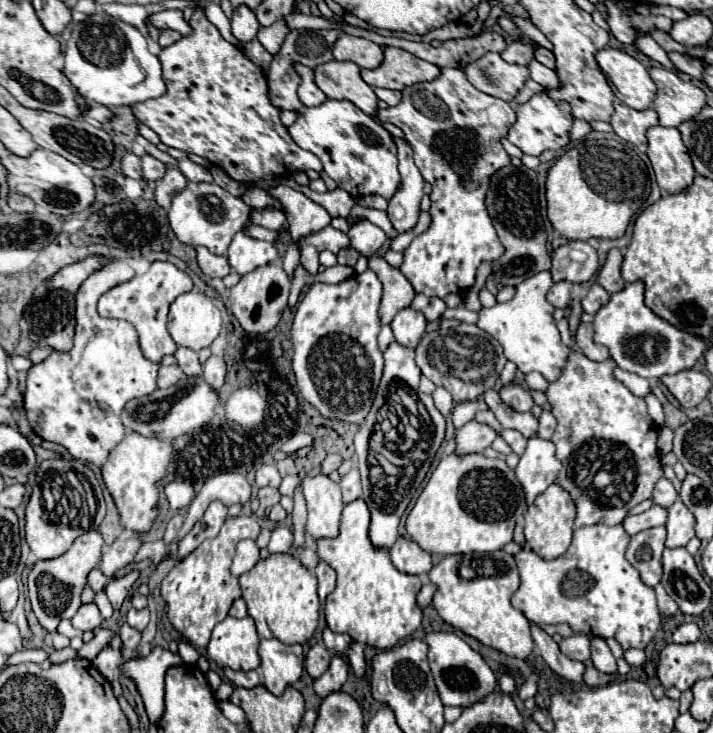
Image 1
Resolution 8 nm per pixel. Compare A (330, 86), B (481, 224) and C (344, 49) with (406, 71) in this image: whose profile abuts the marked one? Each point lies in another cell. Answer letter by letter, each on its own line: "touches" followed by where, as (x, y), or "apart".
A: touches (364, 80)
B: touches (422, 81)
C: touches (378, 65)

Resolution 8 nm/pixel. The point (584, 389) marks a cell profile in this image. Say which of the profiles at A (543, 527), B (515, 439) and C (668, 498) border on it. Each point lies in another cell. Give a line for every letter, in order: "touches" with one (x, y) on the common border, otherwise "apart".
A: touches (572, 500)
B: apart
C: touches (654, 485)

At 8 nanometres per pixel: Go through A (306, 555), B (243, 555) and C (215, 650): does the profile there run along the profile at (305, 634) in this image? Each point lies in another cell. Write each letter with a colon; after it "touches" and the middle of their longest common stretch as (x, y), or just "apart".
A: touches (302, 563)
B: touches (249, 570)
C: touches (255, 625)

